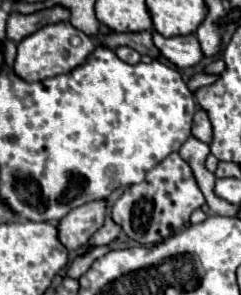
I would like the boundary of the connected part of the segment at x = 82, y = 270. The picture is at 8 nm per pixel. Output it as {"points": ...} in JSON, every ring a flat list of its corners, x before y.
{"points":[[100,246,100,248,88,250,88,252,80,254,80,256,76,256,76,260,72,262,72,266,68,268,68,276,70,276,70,278,80,278,82,274,86,274,86,270,92,266,92,262,98,260,104,252,108,252,108,248]]}

